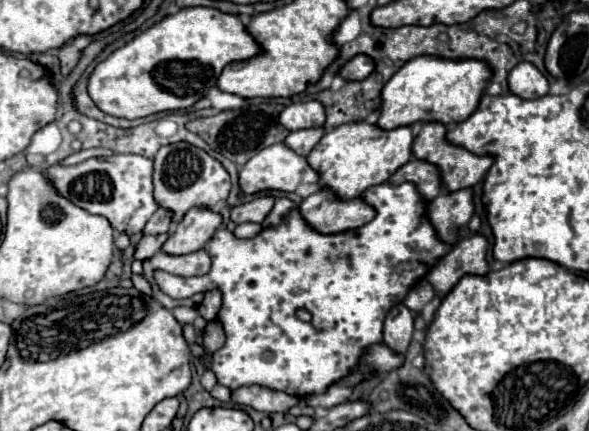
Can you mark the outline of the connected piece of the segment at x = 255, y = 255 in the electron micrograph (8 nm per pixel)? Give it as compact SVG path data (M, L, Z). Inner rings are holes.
M404 182L404 184L398 184L398 186L390 186L390 184L378 184L378 186L372 186L366 190L366 202L376 210L376 216L374 220L370 220L368 224L356 228L356 230L346 230L346 232L338 232L338 234L320 234L318 230L314 228L308 228L308 222L302 218L298 206L294 206L278 226L268 226L268 228L262 228L262 232L254 238L248 238L248 240L240 240L236 238L228 228L218 228L214 232L214 236L210 238L210 242L204 246L206 252L210 254L212 258L212 268L208 274L204 276L196 276L196 278L180 278L180 276L172 276L168 272L162 272L162 270L156 270L154 272L154 280L156 284L160 286L162 292L166 292L168 296L172 298L190 298L198 292L208 292L208 290L214 290L218 288L222 292L222 308L220 308L220 322L224 324L224 332L226 332L226 344L212 354L212 372L216 374L216 380L218 384L230 388L232 392L240 386L252 386L252 384L258 384L258 386L264 386L264 388L270 388L270 390L280 390L280 392L286 392L286 394L292 394L292 396L308 396L308 394L320 394L324 392L330 384L334 384L336 380L344 378L356 364L358 364L358 358L362 354L362 350L370 344L378 344L382 342L382 324L384 324L384 318L388 314L388 310L402 302L406 298L406 294L412 290L412 286L422 280L430 268L442 258L446 256L454 246L452 244L444 244L440 238L438 238L438 232L434 230L430 218L428 218L428 210L426 210L426 202L424 198L420 196L420 192L416 190L416 186L412 182ZM298 308L306 308L310 314L312 314L312 320L310 322L302 322L296 318L296 310Z

